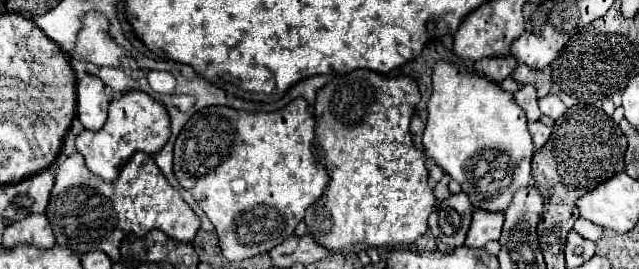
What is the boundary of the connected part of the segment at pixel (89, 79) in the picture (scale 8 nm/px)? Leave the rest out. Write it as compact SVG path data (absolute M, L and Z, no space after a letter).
M85 74L77 82L77 118L87 130L99 130L107 120L111 94L105 88L101 78L93 74Z

